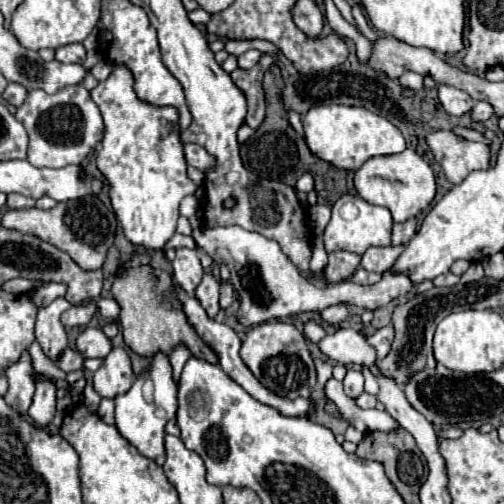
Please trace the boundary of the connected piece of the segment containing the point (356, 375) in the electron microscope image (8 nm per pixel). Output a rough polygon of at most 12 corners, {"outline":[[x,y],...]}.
{"outline":[[348,370],[344,394],[356,398],[364,392],[364,376]]}

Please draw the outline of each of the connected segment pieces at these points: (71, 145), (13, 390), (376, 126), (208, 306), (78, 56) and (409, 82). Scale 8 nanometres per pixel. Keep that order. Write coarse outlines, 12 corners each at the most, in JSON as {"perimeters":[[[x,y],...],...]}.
{"perimeters":[[[82,82],[30,90],[16,118],[28,162],[82,164],[102,140]],[[28,352],[6,370],[4,400],[26,416],[34,396],[34,368]],[[314,106],[302,120],[314,156],[358,170],[406,150],[386,118]],[[204,274],[196,298],[210,318],[220,312],[218,282]],[[68,44],[56,50],[56,60],[82,64],[82,44]],[[404,72],[400,84],[410,90],[422,90],[422,76]]]}

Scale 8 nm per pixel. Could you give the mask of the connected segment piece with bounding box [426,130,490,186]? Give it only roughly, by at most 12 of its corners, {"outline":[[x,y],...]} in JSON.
{"outline":[[448,130],[426,144],[452,186],[490,168],[486,144],[458,140]]}

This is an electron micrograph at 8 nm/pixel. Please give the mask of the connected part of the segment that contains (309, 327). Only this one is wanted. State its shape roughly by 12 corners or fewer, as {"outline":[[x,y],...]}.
{"outline":[[318,322],[304,324],[304,334],[318,344],[326,330]]}

